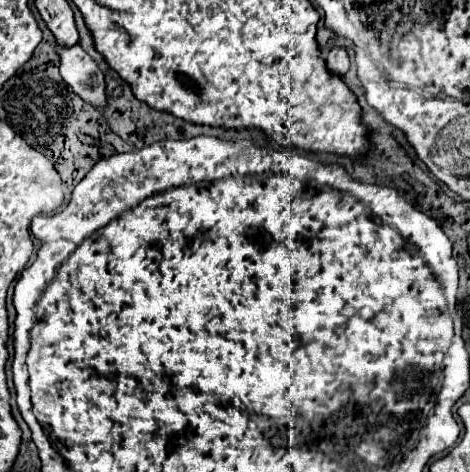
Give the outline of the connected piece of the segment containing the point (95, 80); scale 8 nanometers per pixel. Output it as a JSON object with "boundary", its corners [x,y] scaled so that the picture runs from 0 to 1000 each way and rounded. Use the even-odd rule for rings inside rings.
{"boundary":[[[164,93],[151,102],[121,97],[130,119],[130,161],[134,169],[172,203],[185,220],[198,220],[206,233],[228,229],[223,203],[223,174],[219,153],[211,148],[206,131]]]}

